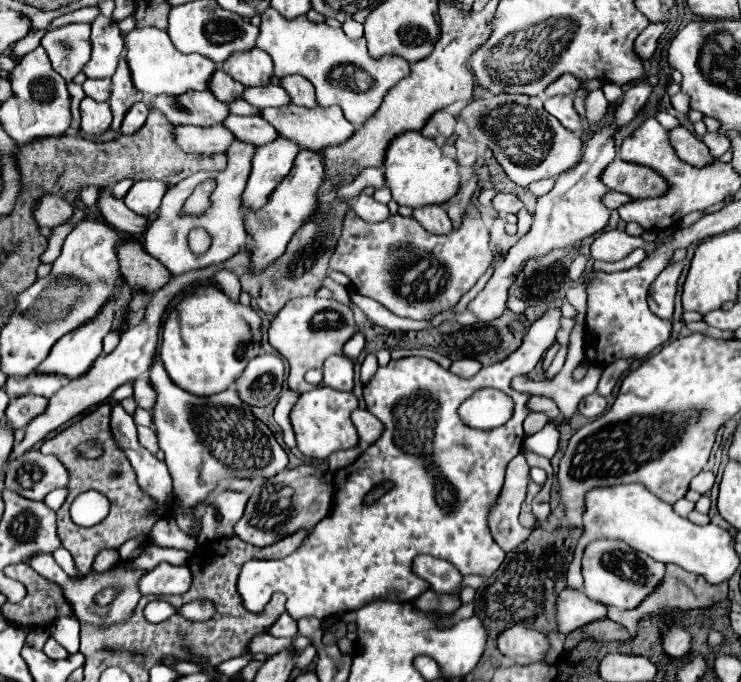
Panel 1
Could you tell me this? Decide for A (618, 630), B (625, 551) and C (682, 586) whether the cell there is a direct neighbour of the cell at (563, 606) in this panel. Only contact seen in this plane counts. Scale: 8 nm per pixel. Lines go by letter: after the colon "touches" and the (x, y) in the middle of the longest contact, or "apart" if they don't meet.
A: touches (584, 625)
B: touches (592, 598)
C: touches (606, 610)

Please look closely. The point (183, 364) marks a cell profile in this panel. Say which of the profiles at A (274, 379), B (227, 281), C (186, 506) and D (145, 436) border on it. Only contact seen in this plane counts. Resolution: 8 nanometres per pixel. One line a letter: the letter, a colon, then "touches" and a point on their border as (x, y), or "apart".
A: touches (246, 367)
B: touches (224, 291)
C: touches (183, 388)
D: apart

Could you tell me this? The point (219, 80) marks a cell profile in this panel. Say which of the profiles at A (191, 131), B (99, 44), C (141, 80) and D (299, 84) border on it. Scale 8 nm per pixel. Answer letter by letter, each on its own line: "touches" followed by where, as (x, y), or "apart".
A: apart
B: apart
C: touches (210, 77)
D: apart

